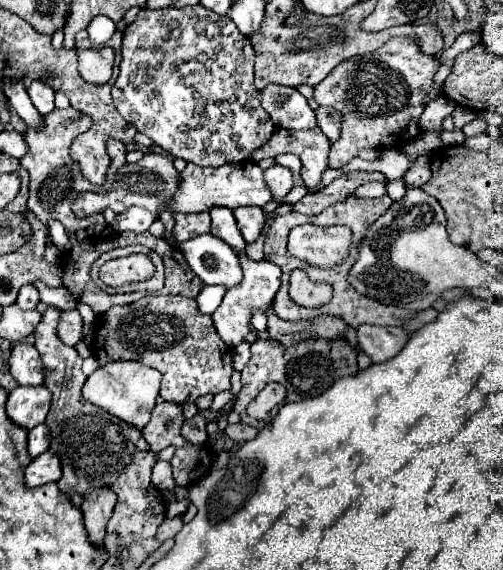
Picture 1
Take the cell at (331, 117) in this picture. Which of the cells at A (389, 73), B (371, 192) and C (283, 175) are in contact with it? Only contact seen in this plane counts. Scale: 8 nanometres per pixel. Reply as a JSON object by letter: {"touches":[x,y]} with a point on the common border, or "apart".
{"A":{"touches":[341,119]},"B":"apart","C":"apart"}

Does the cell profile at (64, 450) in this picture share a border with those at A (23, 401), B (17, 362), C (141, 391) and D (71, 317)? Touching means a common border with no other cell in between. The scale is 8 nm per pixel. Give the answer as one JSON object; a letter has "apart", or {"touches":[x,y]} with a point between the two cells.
{"A":{"touches":[50,401]},"B":{"touches":[42,362]},"C":{"touches":[123,420]},"D":{"touches":[58,335]}}

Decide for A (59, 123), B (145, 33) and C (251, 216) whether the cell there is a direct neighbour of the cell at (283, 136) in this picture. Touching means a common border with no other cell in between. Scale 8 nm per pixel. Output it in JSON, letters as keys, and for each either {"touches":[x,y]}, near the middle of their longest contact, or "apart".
{"A":"apart","B":{"touches":[263,144]},"C":"apart"}

